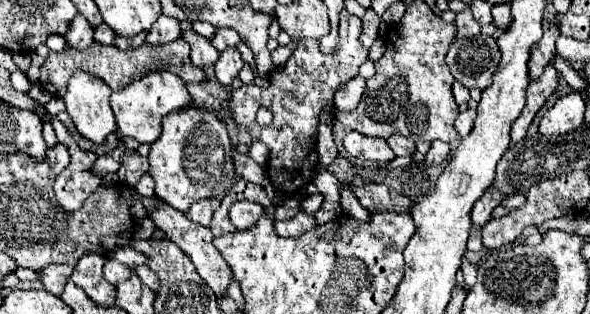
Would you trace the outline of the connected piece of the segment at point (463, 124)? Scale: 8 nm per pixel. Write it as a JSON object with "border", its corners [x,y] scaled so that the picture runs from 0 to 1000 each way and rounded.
{"border":[[[793,344],[790,357],[780,357],[780,369],[776,369],[773,389],[769,389],[773,420],[776,420],[780,433],[793,433],[797,414],[800,414],[803,382],[807,382],[807,350],[797,350],[797,344]]]}

